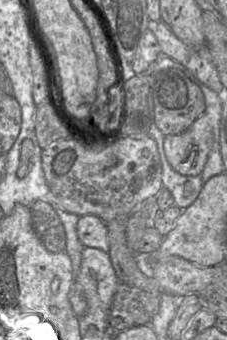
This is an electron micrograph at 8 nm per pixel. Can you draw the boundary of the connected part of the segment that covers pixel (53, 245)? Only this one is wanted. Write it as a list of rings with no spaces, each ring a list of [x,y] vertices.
[[[36,200],[30,205],[32,225],[38,238],[51,253],[66,252],[66,232],[54,208]]]

